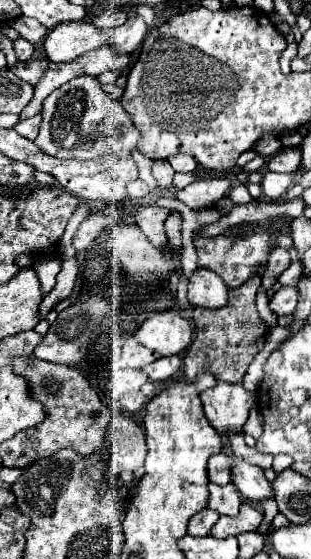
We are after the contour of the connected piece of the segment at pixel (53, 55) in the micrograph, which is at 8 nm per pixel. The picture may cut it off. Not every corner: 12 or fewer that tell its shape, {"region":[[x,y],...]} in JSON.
{"region":[[89,21],[61,23],[45,35],[53,63],[111,41]]}

